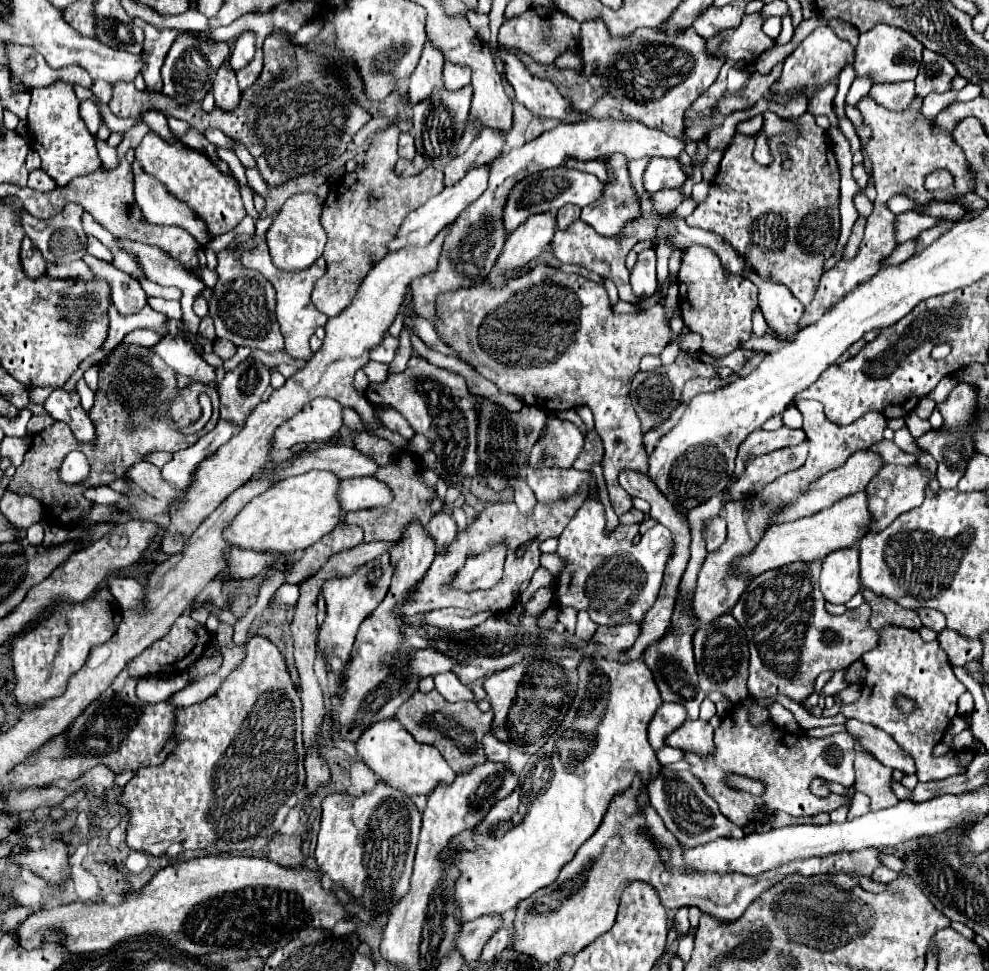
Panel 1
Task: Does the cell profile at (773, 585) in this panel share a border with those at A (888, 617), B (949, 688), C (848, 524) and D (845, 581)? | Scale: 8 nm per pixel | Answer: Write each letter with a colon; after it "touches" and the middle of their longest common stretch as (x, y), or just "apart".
A: touches (870, 616)
B: touches (874, 647)
C: touches (786, 565)
D: touches (818, 582)

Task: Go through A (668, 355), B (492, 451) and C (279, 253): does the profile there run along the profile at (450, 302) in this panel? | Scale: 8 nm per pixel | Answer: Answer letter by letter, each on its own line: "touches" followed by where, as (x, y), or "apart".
A: touches (667, 344)
B: touches (536, 407)
C: apart

